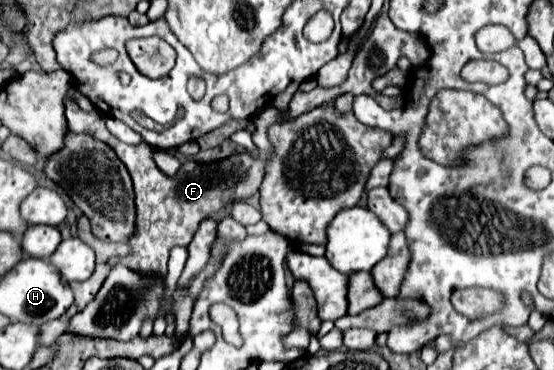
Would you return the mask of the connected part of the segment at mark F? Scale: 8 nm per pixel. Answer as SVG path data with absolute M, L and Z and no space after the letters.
M65 102L65 116L69 130L75 132L89 132L97 140L103 140L105 144L111 144L119 156L119 160L127 166L131 178L133 178L133 188L135 188L135 206L137 206L137 220L135 220L135 232L129 238L131 254L125 258L119 258L125 266L131 266L133 270L139 270L143 274L167 274L167 260L169 252L175 246L189 246L193 240L193 234L197 232L201 220L209 218L209 214L215 214L223 208L227 208L233 202L251 198L265 176L265 164L271 154L271 142L267 136L267 130L271 124L277 124L283 116L287 114L285 110L277 110L275 106L267 106L255 114L255 132L253 132L253 142L259 150L259 156L251 156L249 152L245 154L233 154L225 160L219 162L193 162L185 160L181 168L177 170L175 176L161 174L151 158L153 150L145 144L125 144L117 140L107 128L105 128L105 116L99 114L99 110L93 112L83 112L75 102Z

